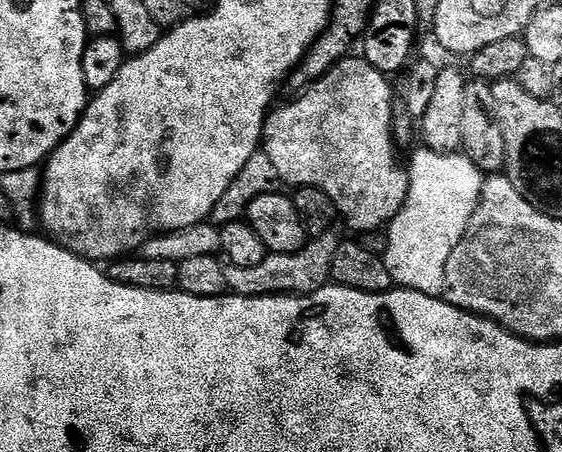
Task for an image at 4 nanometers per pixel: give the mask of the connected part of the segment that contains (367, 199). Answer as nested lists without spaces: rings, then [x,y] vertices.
[[[353,54],[348,58],[340,60],[326,76],[321,76],[308,85],[302,96],[294,98],[290,104],[274,107],[269,115],[265,118],[265,129],[261,135],[263,150],[267,154],[267,158],[271,158],[275,170],[279,174],[282,185],[288,186],[290,189],[314,188],[315,190],[323,190],[323,194],[327,194],[327,198],[331,198],[331,202],[336,206],[340,219],[346,220],[351,227],[357,232],[377,232],[384,229],[399,214],[399,210],[403,210],[403,206],[407,202],[407,194],[409,193],[409,174],[404,163],[397,161],[398,145],[393,138],[393,105],[395,97],[393,97],[393,88],[389,85],[390,77],[384,72],[375,70],[375,66],[371,66],[371,62],[367,62],[360,55]]]

